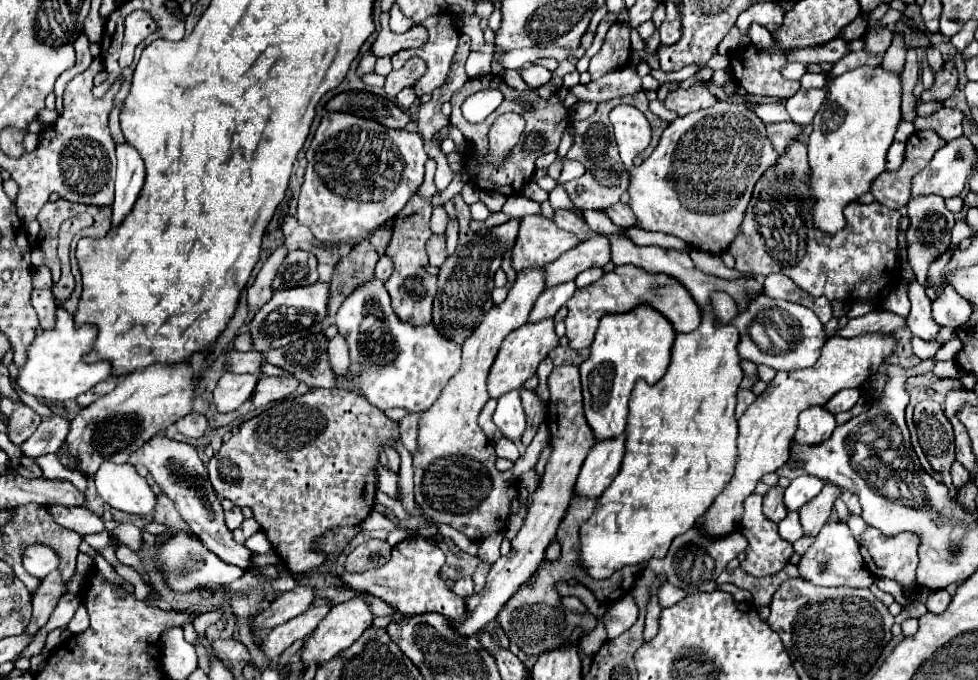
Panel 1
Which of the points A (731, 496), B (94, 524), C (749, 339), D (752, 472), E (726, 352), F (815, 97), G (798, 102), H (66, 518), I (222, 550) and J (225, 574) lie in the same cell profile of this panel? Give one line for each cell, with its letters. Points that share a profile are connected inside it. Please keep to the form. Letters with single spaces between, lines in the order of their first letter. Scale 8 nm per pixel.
A D
B H
C
E
F G
I
J

